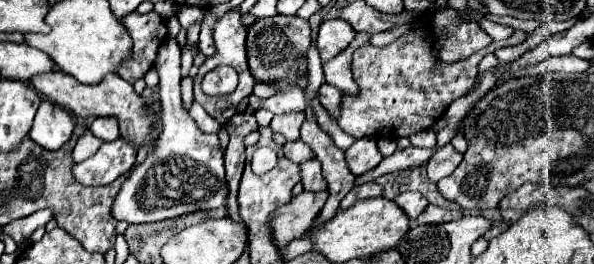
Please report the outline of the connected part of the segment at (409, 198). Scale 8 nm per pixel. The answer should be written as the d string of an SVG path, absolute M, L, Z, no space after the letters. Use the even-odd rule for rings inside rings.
M399 193L393 201L405 211L409 219L417 219L427 207L427 199L421 193Z

